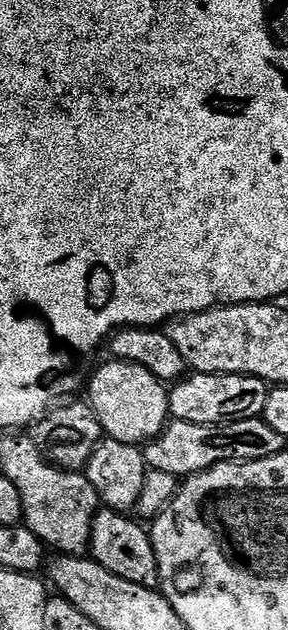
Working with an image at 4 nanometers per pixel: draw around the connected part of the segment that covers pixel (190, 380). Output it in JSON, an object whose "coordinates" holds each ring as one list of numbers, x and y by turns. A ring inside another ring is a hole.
{"coordinates":[[196,373,183,376,181,381,173,382,169,390,170,415,175,421,184,423,200,423,201,425,223,425,225,421,243,421,253,417,261,417,264,403,268,403,271,386,259,377,249,377,243,373]]}

